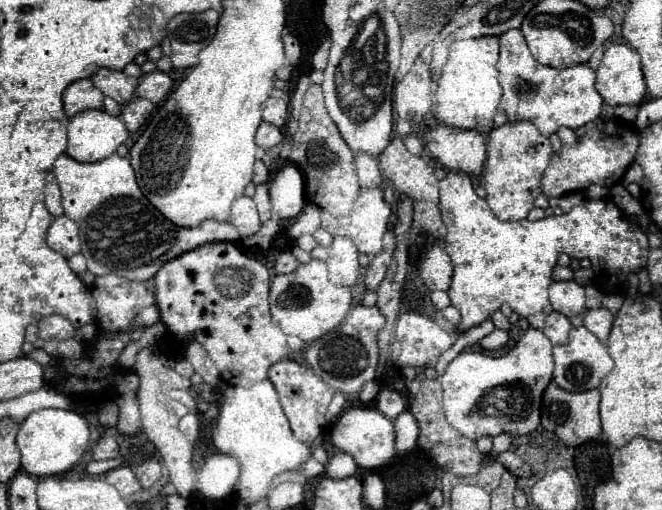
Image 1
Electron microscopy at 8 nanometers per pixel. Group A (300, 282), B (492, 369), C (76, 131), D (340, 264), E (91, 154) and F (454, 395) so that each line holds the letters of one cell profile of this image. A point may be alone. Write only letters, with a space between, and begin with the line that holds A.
A
B F
C E
D

